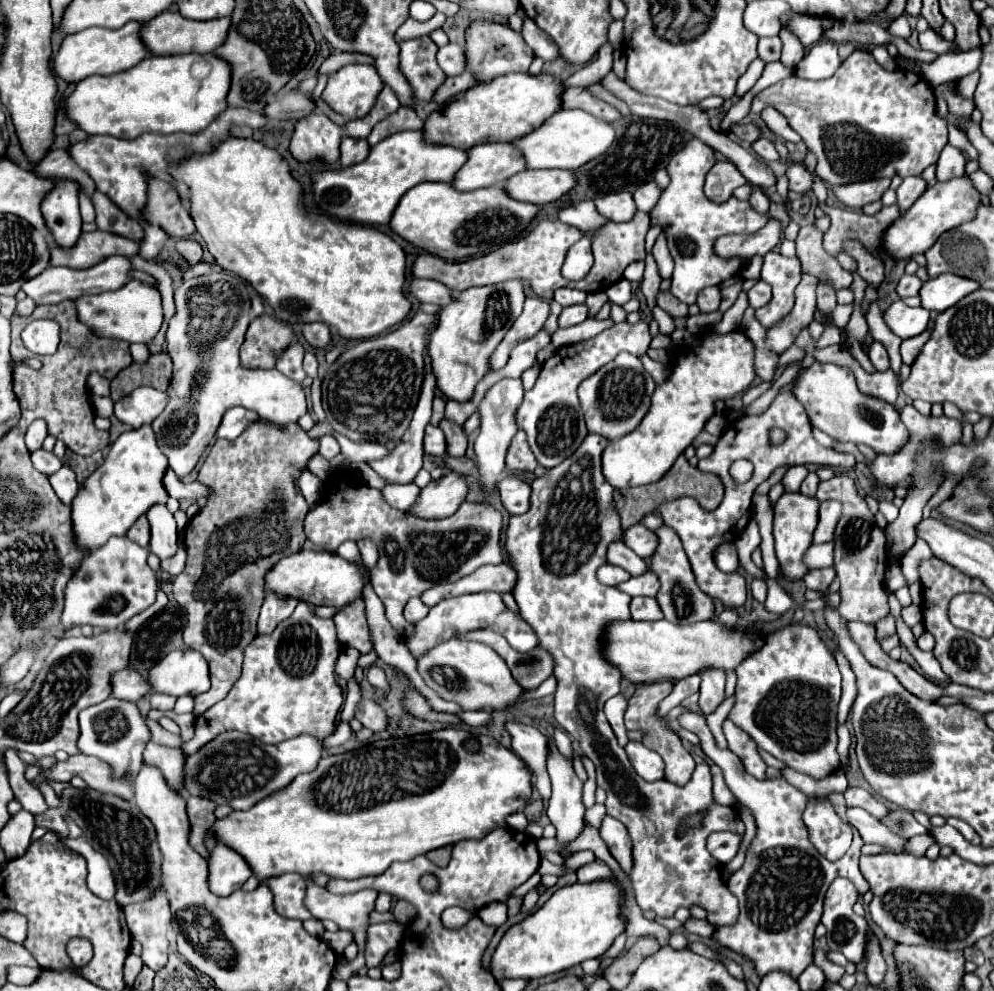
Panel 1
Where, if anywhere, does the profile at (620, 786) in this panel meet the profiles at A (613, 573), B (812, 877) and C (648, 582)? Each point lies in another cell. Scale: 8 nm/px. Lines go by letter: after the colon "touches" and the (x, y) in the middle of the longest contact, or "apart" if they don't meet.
A: touches (600, 581)
B: touches (737, 905)
C: touches (623, 592)

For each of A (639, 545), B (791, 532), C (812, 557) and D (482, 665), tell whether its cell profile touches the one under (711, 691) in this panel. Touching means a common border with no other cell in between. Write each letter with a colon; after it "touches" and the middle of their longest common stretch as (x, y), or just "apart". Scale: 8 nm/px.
A: apart
B: apart
C: apart
D: apart

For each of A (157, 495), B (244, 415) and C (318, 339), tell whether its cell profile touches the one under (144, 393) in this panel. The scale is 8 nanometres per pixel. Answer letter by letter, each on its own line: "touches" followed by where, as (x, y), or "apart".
A: touches (142, 425)
B: apart
C: apart

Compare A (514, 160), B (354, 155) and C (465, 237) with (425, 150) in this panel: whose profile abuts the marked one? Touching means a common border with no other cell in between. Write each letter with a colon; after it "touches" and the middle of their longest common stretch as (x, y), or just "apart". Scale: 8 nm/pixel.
A: touches (461, 166)
B: touches (357, 162)
C: touches (411, 188)

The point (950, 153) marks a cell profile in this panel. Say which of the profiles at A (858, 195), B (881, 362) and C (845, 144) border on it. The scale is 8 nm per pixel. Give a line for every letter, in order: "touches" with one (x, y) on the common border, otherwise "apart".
A: apart
B: apart
C: touches (940, 153)

